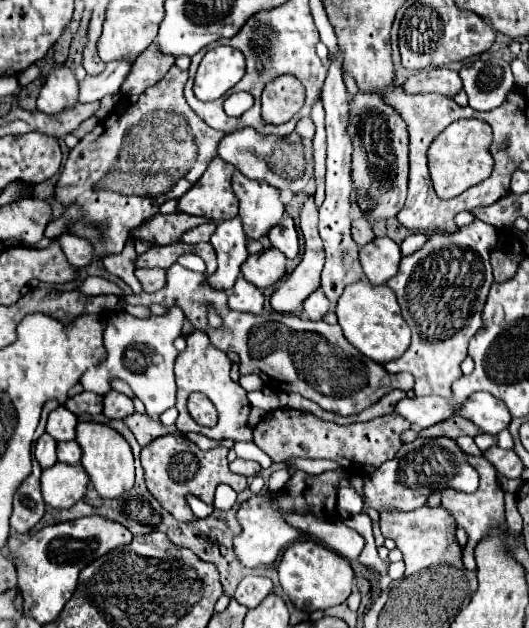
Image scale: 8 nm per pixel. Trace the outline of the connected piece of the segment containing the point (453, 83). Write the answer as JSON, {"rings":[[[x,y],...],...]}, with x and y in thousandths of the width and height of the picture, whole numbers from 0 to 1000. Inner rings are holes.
{"rings":[[[845,108],[800,110],[762,134],[767,148],[834,148],[856,154],[873,143],[866,115]]]}

